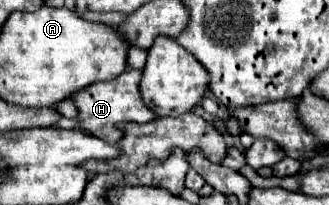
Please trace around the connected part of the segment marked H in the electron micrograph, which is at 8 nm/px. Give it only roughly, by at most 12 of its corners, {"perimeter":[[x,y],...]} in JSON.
{"perimeter":[[142,70],[74,94],[80,128],[110,144],[122,122],[156,118],[140,94]]}

